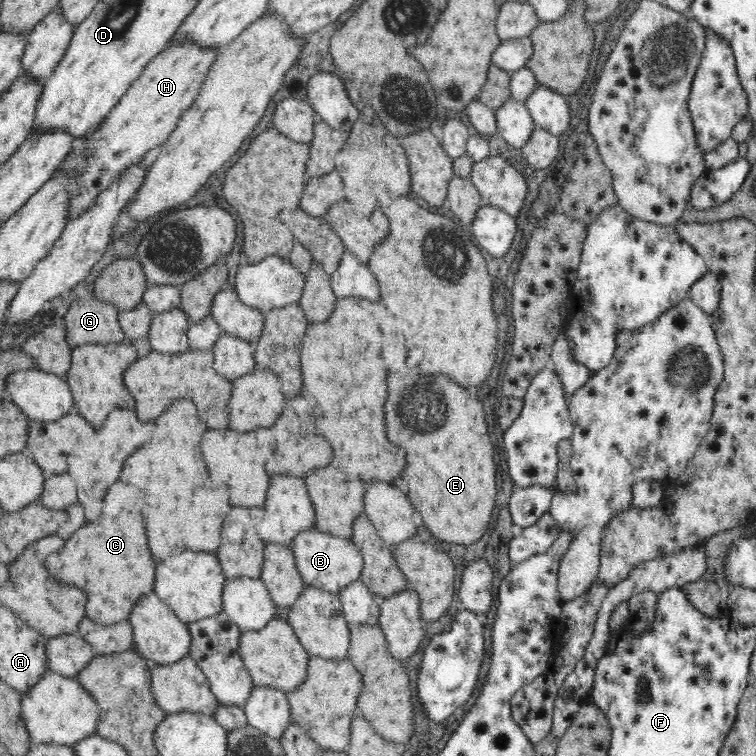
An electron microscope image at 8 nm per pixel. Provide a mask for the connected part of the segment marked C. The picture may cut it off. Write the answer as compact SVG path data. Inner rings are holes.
M122 482L112 484L104 498L104 512L100 516L100 522L86 524L84 528L80 528L68 542L63 540L64 548L58 554L50 554L45 559L45 572L48 572L52 580L84 590L87 596L85 616L100 624L112 625L116 622L128 621L129 611L136 606L137 599L154 591L152 584L156 562L152 560L148 548L148 540L144 534L146 528L142 516L136 510L136 500L138 498Z

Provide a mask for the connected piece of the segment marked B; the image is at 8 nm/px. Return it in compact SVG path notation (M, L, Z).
M316 528L305 529L296 534L290 548L298 572L306 585L338 594L350 582L360 579L363 558L351 539L320 532Z

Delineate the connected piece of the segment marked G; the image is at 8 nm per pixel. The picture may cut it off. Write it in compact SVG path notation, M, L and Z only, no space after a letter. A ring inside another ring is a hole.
M96 298L74 299L67 310L65 337L71 347L81 343L125 342L125 334L118 320L120 309Z

